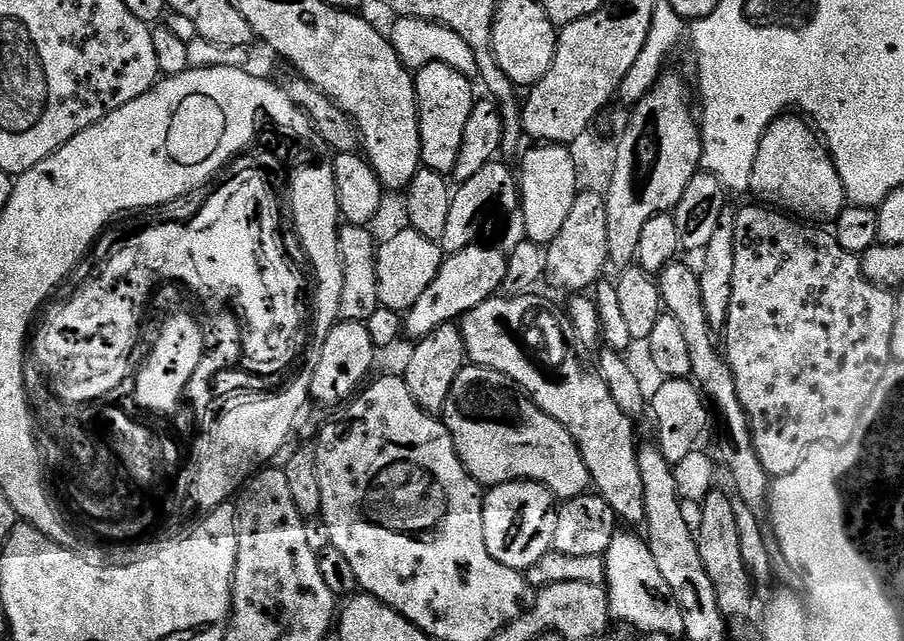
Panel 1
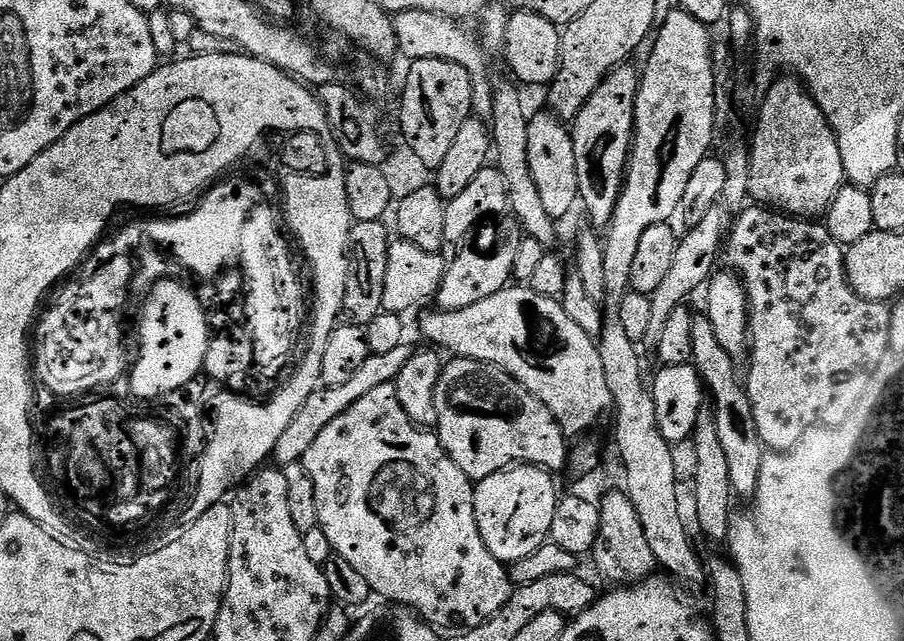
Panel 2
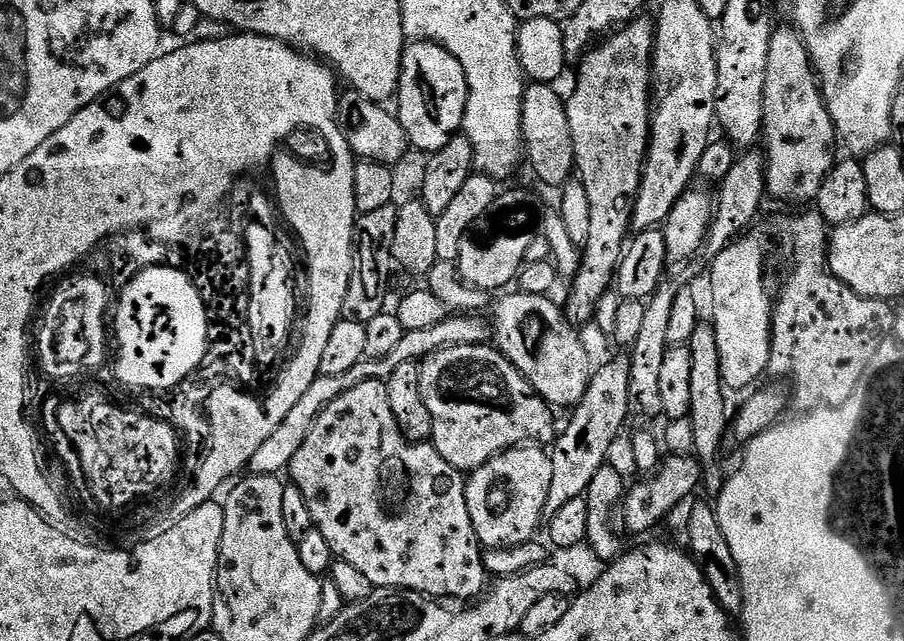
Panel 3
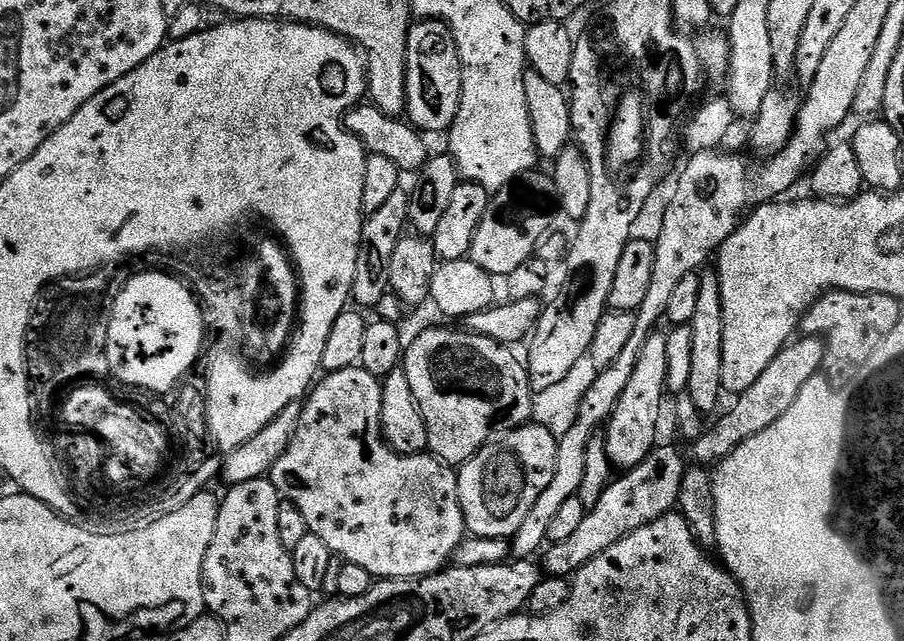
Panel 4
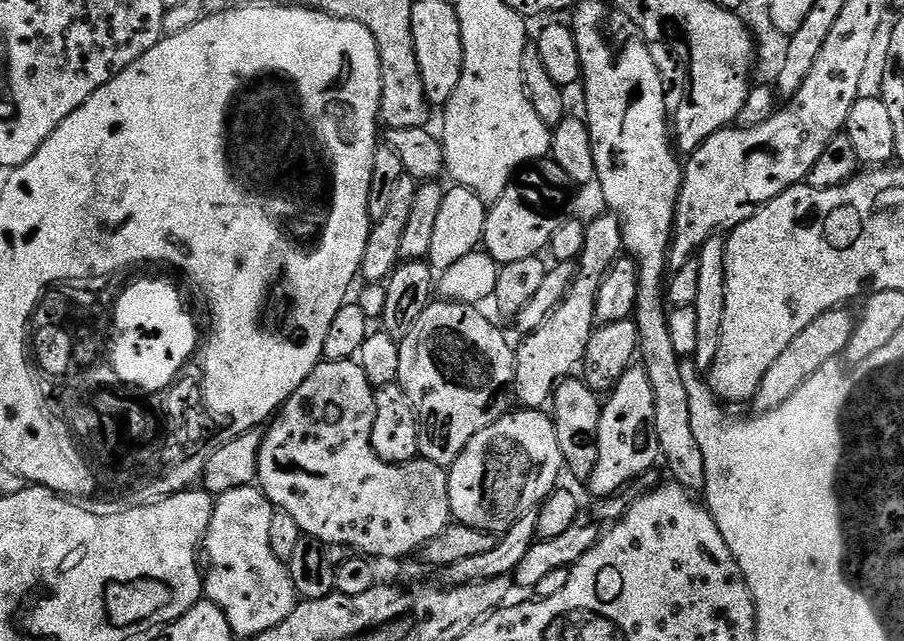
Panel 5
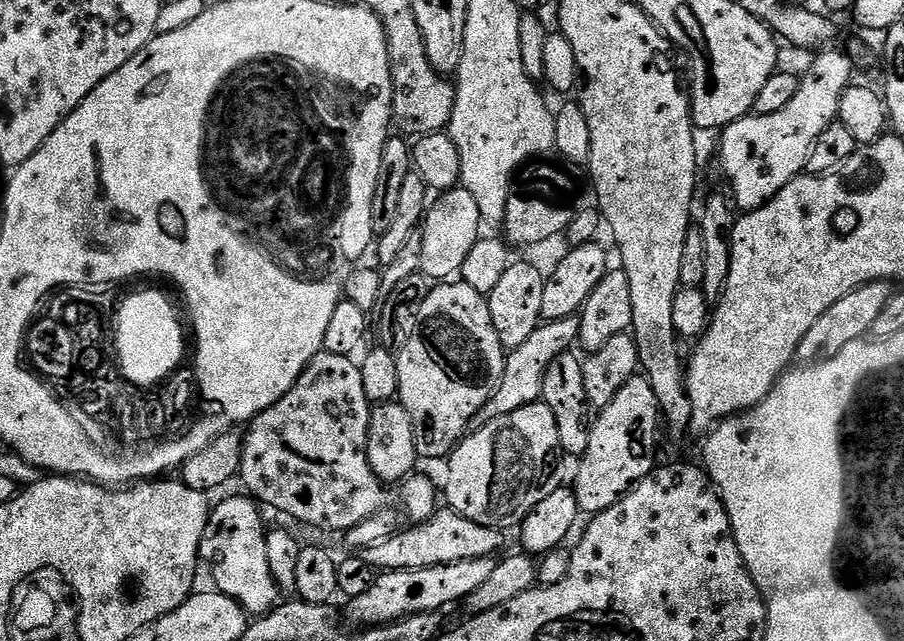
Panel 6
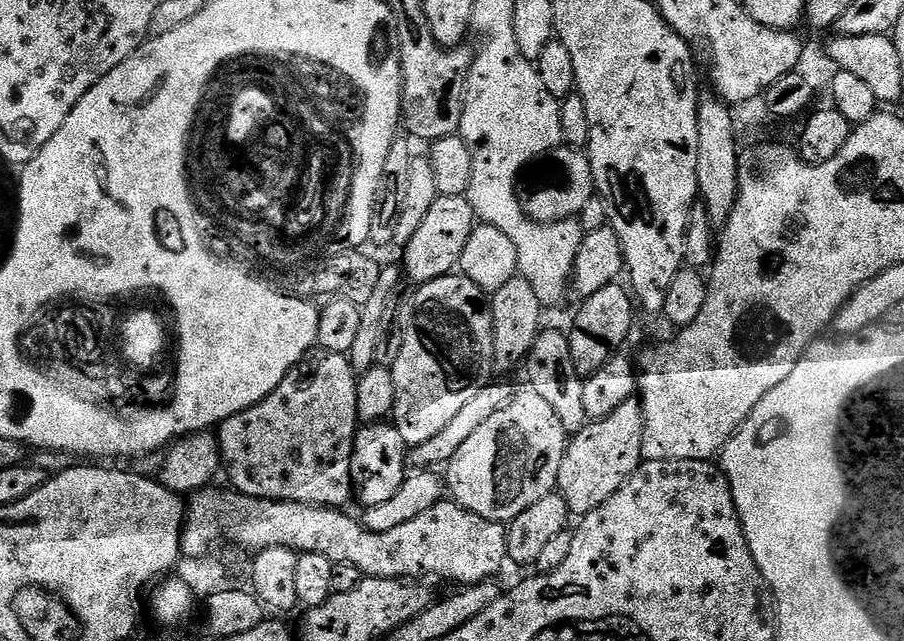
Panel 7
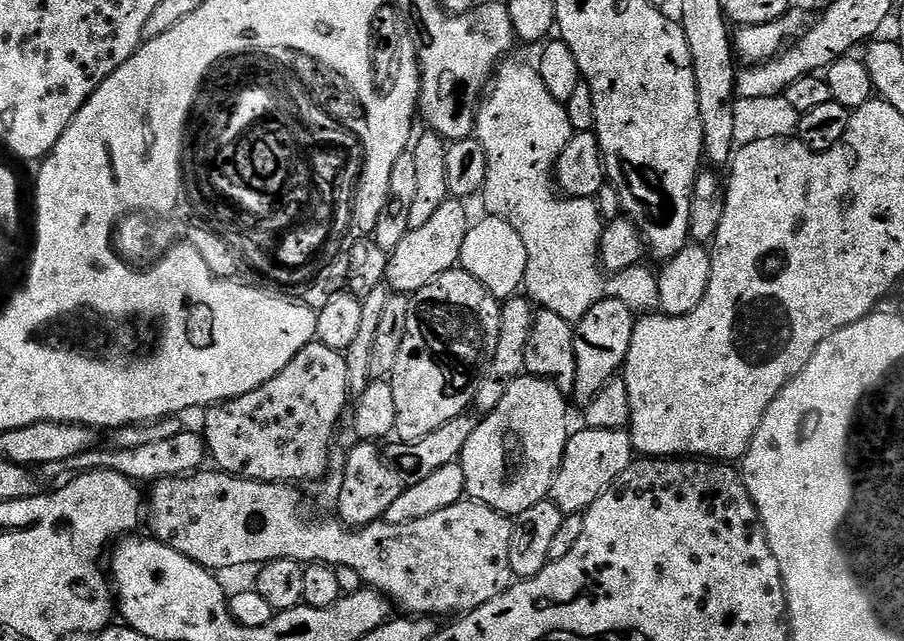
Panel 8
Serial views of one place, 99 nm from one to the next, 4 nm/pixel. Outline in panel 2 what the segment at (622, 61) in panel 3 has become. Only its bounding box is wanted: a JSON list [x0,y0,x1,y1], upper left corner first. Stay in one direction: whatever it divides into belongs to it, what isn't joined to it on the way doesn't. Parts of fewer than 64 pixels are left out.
[570,67,640,226]

